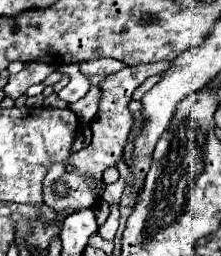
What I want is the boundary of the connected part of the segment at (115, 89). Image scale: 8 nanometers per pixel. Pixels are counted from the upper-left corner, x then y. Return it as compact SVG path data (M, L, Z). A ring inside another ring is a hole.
M158 61L158 63L150 63L150 65L136 65L136 67L124 67L122 71L118 73L112 73L108 75L102 83L100 83L100 101L98 101L98 113L92 117L90 121L90 129L94 129L94 141L82 149L80 153L72 155L70 159L66 161L60 161L60 163L54 163L48 173L44 175L42 183L46 183L48 191L44 193L42 201L52 207L52 209L62 209L62 211L82 211L82 209L90 209L94 207L100 197L96 197L94 189L100 189L104 187L104 181L102 181L102 175L108 167L116 167L118 161L124 157L124 147L126 147L126 141L128 141L128 135L132 131L132 125L134 125L134 115L132 111L128 109L128 103L132 101L132 93L136 87L140 87L150 75L156 75L156 73L162 73L166 69L170 69L170 61ZM66 165L72 165L74 171L68 173L66 171ZM54 181L64 181L70 185L70 191L68 191L68 197L56 197L54 191L52 191L52 183Z

